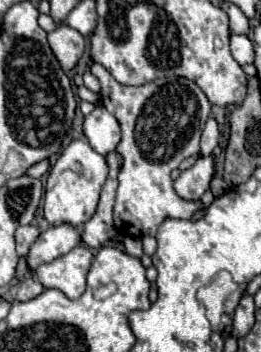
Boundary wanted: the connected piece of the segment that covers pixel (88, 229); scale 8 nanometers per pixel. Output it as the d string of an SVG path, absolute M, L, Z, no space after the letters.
M108 153L106 161L110 167L110 175L102 187L98 209L92 215L92 219L82 225L82 241L90 249L100 249L102 245L106 245L108 241L112 241L118 235L118 231L112 225L112 211L114 211L114 199L116 199L116 189L118 189L118 173L122 167L122 157L118 153Z

